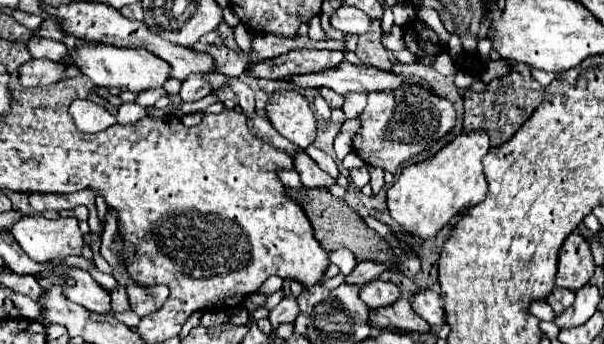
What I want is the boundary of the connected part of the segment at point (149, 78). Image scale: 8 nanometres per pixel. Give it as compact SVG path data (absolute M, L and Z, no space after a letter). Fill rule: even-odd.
M78 42L74 52L68 52L68 66L76 66L82 74L86 74L96 86L104 88L118 88L130 92L142 92L148 88L158 88L168 80L170 66L168 62L156 58L152 52L142 48L116 48L108 44L88 44Z

